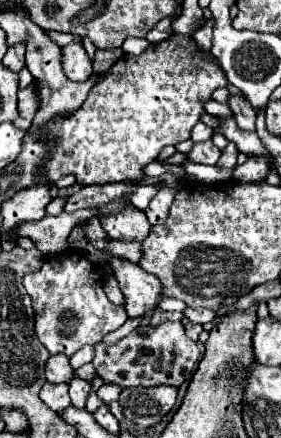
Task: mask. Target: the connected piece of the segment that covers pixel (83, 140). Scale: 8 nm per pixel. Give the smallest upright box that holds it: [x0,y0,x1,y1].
[45,33,229,185]

